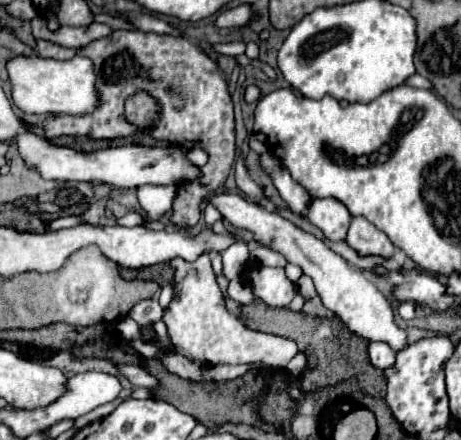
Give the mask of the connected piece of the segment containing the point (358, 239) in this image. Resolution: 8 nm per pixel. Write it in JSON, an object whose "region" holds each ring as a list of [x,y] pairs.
{"region":[[[357,216],[351,220],[349,232],[345,242],[359,254],[359,256],[381,256],[381,258],[393,258],[395,246],[389,240],[387,234],[377,230],[371,222]]]}

